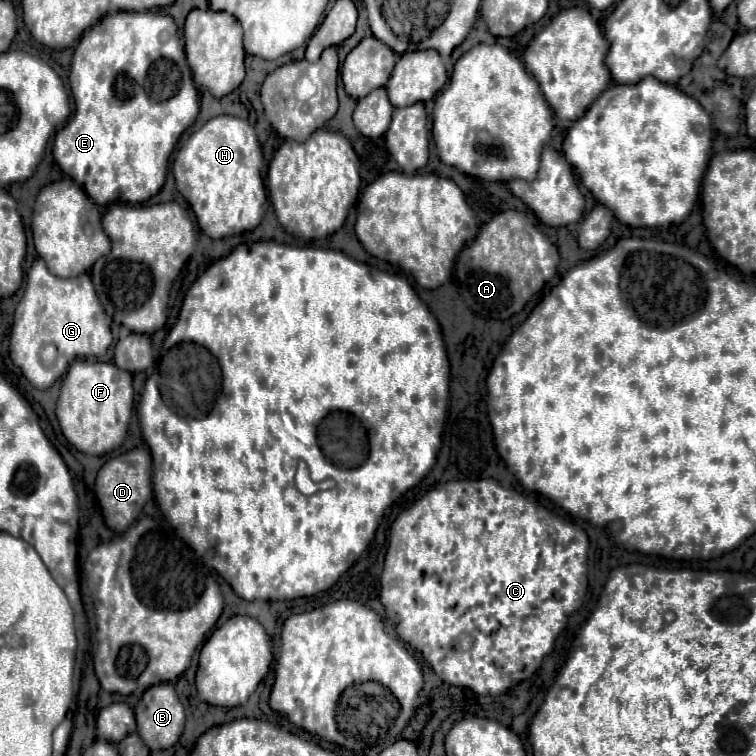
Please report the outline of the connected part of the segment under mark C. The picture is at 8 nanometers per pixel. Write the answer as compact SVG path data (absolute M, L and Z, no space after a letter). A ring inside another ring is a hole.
M492 478L452 480L446 484L440 484L434 490L430 490L428 494L424 494L408 510L400 512L398 518L392 522L388 552L384 558L384 570L382 570L382 578L380 578L380 584L382 584L380 600L388 612L388 620L394 622L398 636L424 656L424 660L432 666L436 676L440 676L444 682L450 682L454 686L470 688L476 694L498 696L498 694L504 694L510 686L518 684L520 680L526 680L528 676L532 676L538 670L544 656L552 652L554 640L556 640L558 632L566 626L568 616L580 608L582 598L586 594L586 586L588 586L588 578L586 578L588 558L586 558L586 554L588 554L588 536L580 526L564 522L562 518L558 518L550 510L546 512L544 508L538 508L524 494L520 494L512 488L502 488ZM464 634L468 634L472 638L472 646L468 650L464 650L458 644L458 638Z

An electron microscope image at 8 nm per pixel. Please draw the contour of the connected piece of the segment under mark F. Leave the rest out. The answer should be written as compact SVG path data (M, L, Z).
M76 360L60 388L56 418L66 440L84 454L102 456L122 444L134 406L132 374L116 368L112 362Z

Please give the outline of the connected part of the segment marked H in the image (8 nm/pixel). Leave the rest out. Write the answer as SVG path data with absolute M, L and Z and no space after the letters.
M222 114L222 116L210 118L200 130L192 132L186 138L186 142L180 146L174 158L172 172L176 178L176 188L192 206L202 232L210 238L224 238L224 236L252 230L260 224L262 204L266 202L266 190L264 190L260 168L262 168L262 150L260 150L254 128L242 118Z

